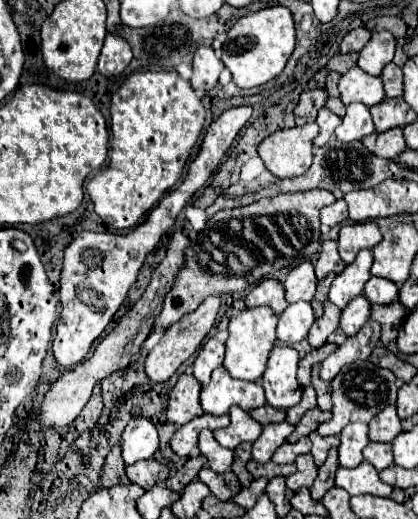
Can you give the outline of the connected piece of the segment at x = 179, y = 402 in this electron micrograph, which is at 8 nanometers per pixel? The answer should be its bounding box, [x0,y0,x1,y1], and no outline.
[168,375,204,425]

